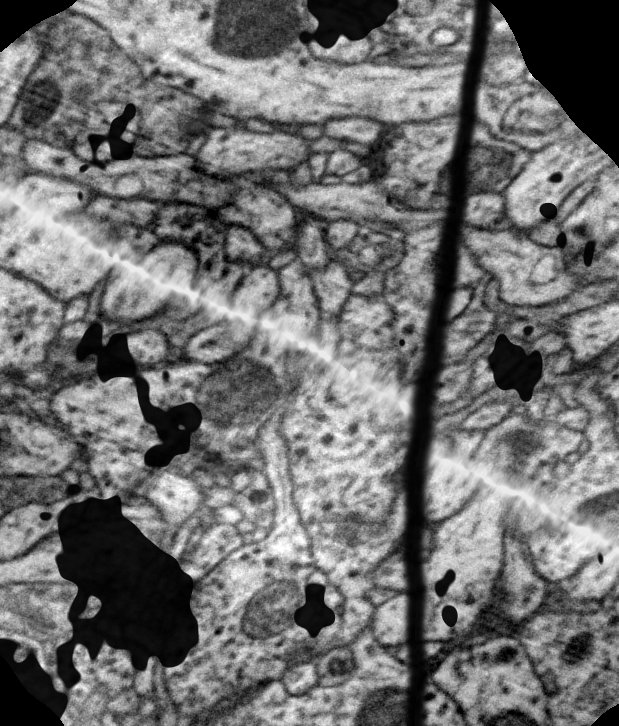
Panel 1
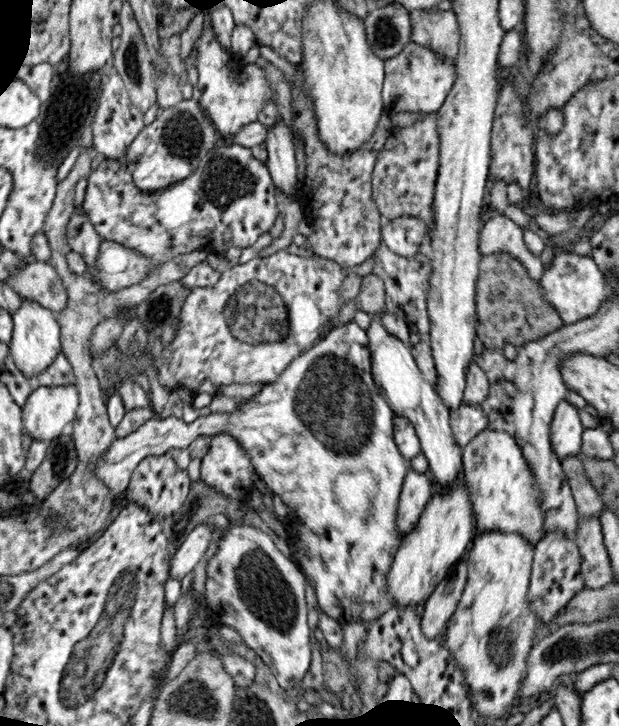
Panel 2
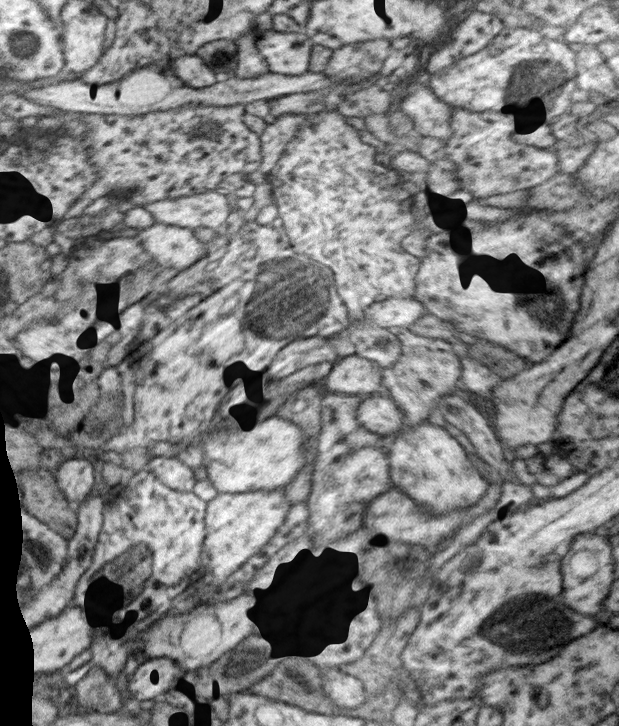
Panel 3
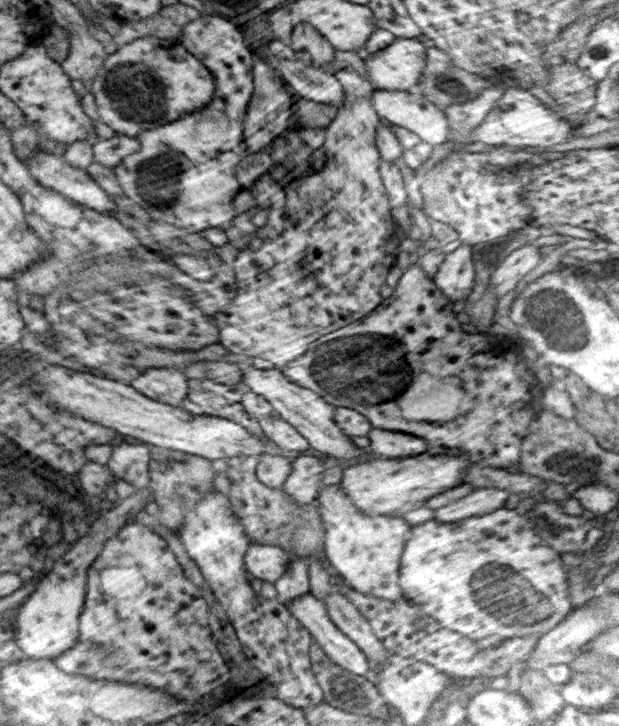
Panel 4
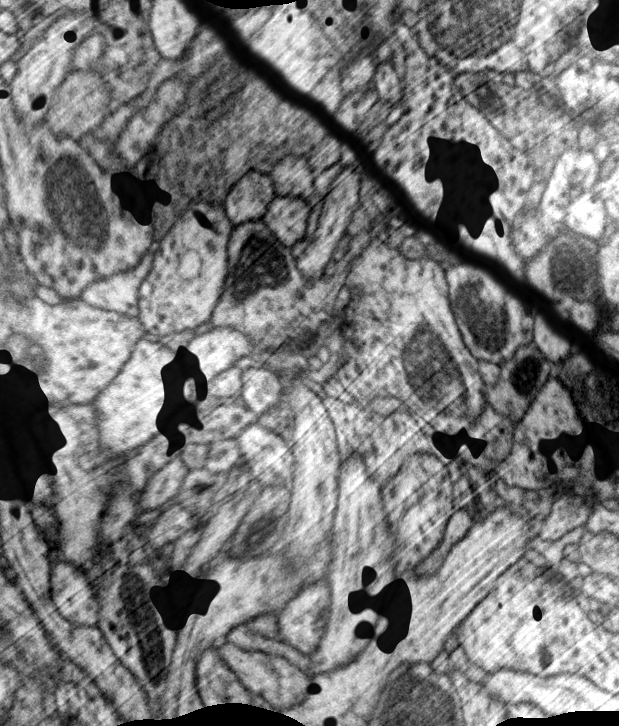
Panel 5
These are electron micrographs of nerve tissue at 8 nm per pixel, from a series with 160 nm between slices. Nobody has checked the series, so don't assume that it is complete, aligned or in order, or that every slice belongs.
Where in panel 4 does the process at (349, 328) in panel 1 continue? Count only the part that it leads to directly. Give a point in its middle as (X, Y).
(302, 409)

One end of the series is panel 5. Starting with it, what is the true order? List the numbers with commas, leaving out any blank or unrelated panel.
5, 1, 3, 4, 2

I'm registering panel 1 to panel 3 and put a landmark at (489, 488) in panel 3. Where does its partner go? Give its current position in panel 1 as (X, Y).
(287, 160)

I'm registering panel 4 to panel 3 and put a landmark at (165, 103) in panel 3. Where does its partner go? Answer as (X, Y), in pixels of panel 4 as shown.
(506, 135)

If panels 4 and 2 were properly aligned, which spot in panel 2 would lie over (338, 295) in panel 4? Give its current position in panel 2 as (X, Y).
(263, 349)

